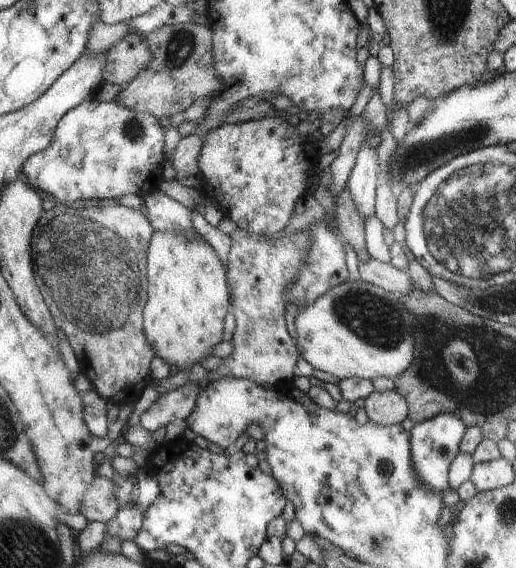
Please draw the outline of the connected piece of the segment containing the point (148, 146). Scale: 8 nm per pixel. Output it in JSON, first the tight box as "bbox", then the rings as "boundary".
{"bbox":[24,97,166,203],"boundary":[[[94,97],[86,99],[86,103],[78,105],[74,111],[62,117],[58,123],[54,143],[26,161],[24,165],[24,179],[38,187],[46,197],[56,201],[74,203],[76,199],[120,199],[122,195],[134,193],[136,197],[150,195],[152,191],[158,191],[160,183],[166,181],[164,177],[164,145],[166,145],[166,123],[160,121],[152,113],[138,113],[130,107],[124,107],[118,99],[110,103],[100,103]]]}

